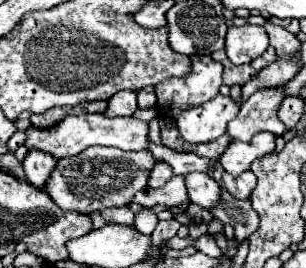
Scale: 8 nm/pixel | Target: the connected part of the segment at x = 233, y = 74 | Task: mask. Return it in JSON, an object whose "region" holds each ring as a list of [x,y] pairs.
{"region":[[[214,51],[212,53],[212,59],[220,61],[224,65],[224,85],[232,87],[232,85],[244,85],[248,83],[256,71],[250,67],[250,65],[242,65],[242,67],[236,67],[228,57],[226,57],[226,51]]]}

